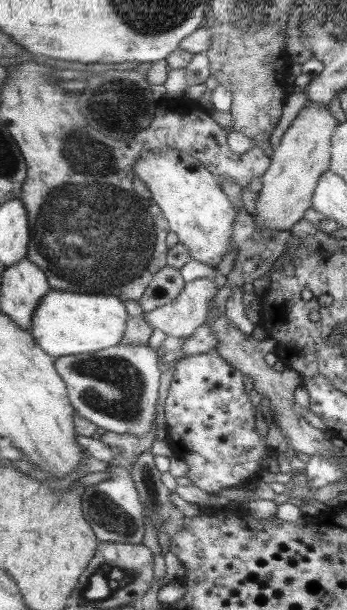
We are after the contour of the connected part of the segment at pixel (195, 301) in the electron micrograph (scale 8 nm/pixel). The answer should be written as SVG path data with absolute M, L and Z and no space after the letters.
M206 277L186 282L172 302L143 312L144 321L152 330L156 328L168 337L186 339L198 326L205 324L209 304L217 289L216 284Z

